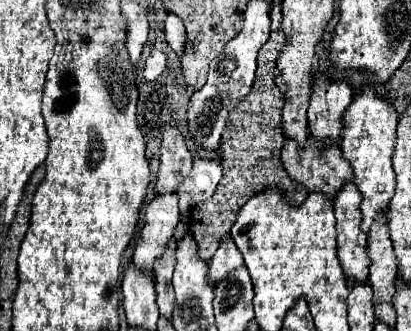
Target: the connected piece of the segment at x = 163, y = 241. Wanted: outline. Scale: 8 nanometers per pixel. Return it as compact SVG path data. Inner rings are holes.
M163 195L163 197L155 197L145 211L145 227L141 229L139 241L137 241L137 249L133 253L133 265L141 271L141 273L151 273L151 277L155 275L153 271L153 263L155 259L161 259L163 253L169 249L169 239L173 237L173 231L179 223L179 207L177 207L177 195Z

